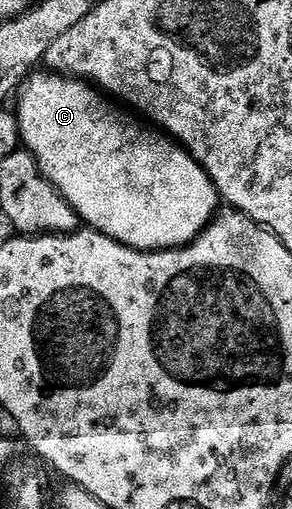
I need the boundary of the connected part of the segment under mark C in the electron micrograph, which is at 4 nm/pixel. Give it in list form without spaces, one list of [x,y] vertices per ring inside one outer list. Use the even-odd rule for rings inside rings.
[[[40,70],[24,81],[18,99],[23,147],[91,231],[106,234],[127,248],[158,252],[191,244],[217,215],[216,207],[221,207],[222,201],[200,163],[171,136],[141,122],[135,115],[127,116],[123,107],[115,108],[115,103],[93,85],[67,74]]]

